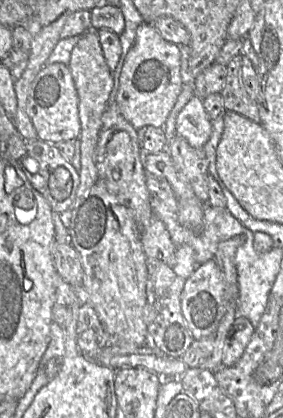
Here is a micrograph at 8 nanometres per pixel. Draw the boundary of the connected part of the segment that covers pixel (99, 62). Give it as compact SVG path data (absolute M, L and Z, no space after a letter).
M88 30L79 36L79 40L71 52L68 64L78 95L78 115L80 121L80 183L76 191L76 199L81 198L98 180L94 163L94 151L100 129L102 115L108 107L108 99L113 88L113 74L109 69L100 46L97 31Z

